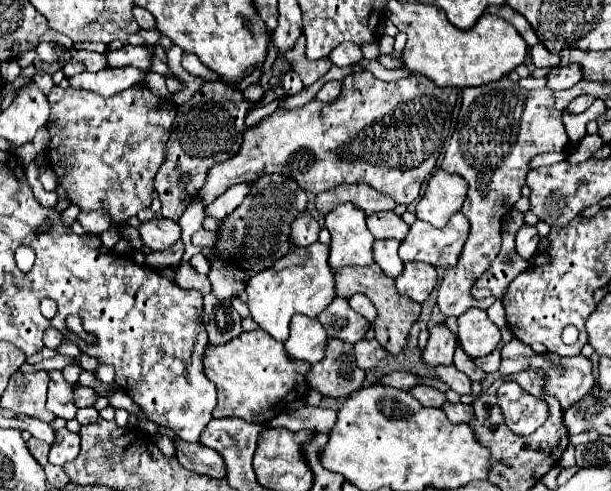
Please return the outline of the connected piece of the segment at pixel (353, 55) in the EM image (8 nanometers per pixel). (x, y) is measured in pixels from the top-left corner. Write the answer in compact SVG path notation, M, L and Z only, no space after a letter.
M340 43L336 49L332 49L330 53L330 61L336 65L336 67L346 67L346 65L352 65L352 63L358 63L362 59L362 51L356 43Z

